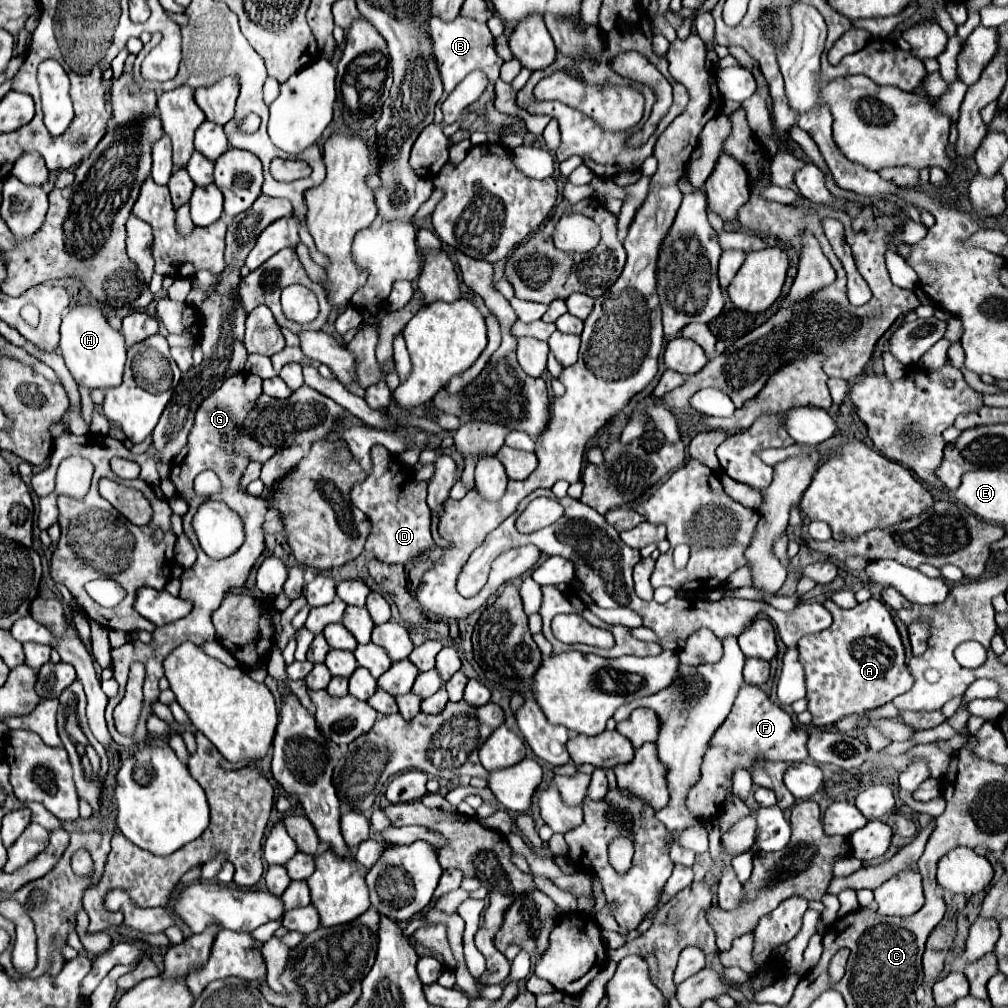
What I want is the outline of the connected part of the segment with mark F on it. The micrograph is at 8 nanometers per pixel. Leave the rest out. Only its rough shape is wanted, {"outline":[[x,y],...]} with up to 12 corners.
{"outline":[[744,685],[686,807],[712,819],[736,767],[808,759],[808,733]]}

